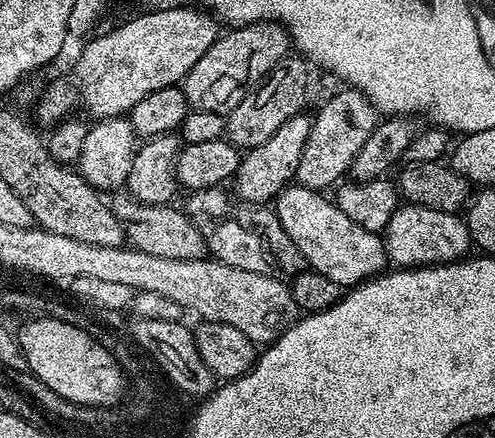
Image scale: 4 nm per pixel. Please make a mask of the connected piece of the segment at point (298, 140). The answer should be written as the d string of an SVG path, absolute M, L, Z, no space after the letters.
M303 112L294 114L289 120L285 120L280 128L277 128L277 132L269 140L246 151L240 159L231 186L234 195L240 201L258 206L270 203L282 189L294 181L297 166L305 148L305 140L308 139L311 131L312 119L305 115L306 113Z

